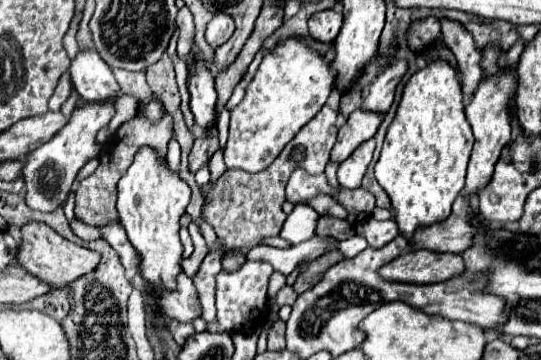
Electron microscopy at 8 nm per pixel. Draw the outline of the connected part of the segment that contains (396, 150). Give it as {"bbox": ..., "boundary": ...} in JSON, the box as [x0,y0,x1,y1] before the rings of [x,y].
{"bbox":[374,61,474,243],"boundary":[[[432,61],[430,65],[420,69],[416,75],[412,75],[408,85],[404,87],[404,95],[398,105],[398,113],[396,113],[392,125],[388,127],[384,147],[374,165],[376,181],[388,193],[392,211],[394,211],[394,221],[398,223],[400,235],[408,243],[414,241],[412,237],[418,227],[434,225],[438,221],[444,221],[450,215],[452,203],[458,197],[460,189],[464,187],[466,165],[470,159],[472,143],[474,143],[474,137],[472,137],[472,129],[464,115],[462,89],[458,83],[458,75],[446,61]]]}

